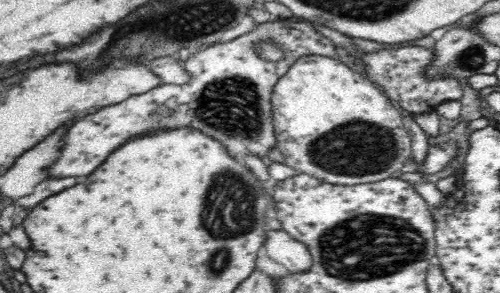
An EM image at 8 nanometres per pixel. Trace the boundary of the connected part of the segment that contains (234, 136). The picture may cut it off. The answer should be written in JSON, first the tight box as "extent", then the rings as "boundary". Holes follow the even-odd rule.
{"extent":[49,16,338,179],"boundary":[[[295,16],[291,19],[272,19],[256,25],[238,38],[209,43],[191,53],[183,63],[192,75],[186,84],[161,83],[148,93],[131,96],[126,101],[108,105],[73,122],[71,129],[67,129],[61,157],[49,167],[49,177],[61,179],[89,175],[113,149],[123,145],[123,141],[155,129],[171,129],[181,125],[195,127],[209,137],[215,137],[233,157],[243,157],[243,153],[267,157],[269,149],[277,143],[271,124],[271,95],[275,84],[293,61],[311,54],[338,59],[335,44],[318,32],[313,23],[305,24],[301,17],[297,19]],[[259,42],[273,43],[283,52],[283,57],[277,61],[261,57],[257,50]]]}

